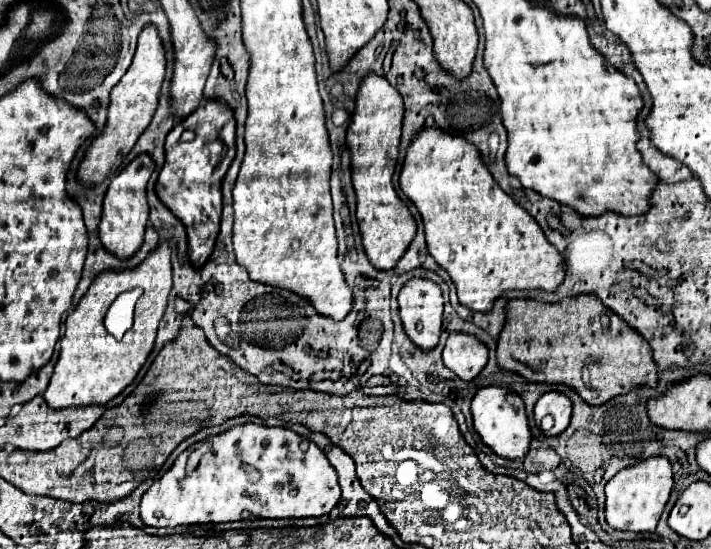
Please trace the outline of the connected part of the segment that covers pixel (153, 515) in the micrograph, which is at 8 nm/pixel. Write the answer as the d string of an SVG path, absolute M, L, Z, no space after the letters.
M260 424L234 426L232 430L212 438L212 448L200 458L200 464L190 474L186 472L190 450L182 452L174 466L152 484L142 496L142 520L148 526L184 526L184 524L208 524L208 522L236 522L246 516L252 518L318 518L330 514L340 500L338 476L332 464L326 460L312 440L298 436L288 428L268 428Z

